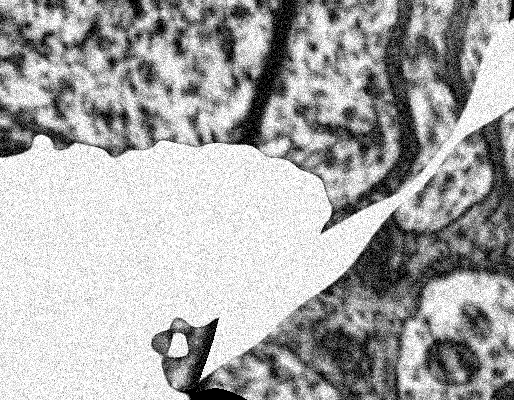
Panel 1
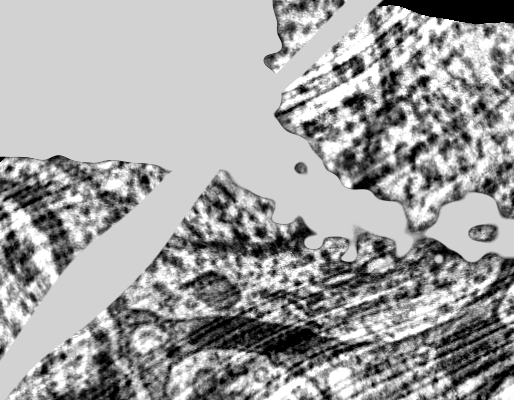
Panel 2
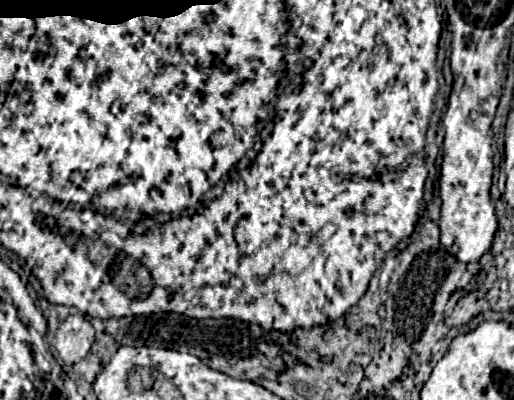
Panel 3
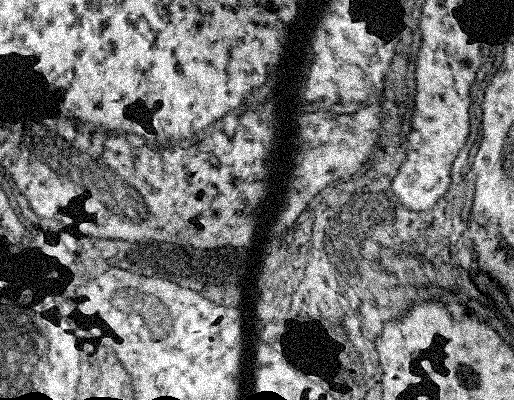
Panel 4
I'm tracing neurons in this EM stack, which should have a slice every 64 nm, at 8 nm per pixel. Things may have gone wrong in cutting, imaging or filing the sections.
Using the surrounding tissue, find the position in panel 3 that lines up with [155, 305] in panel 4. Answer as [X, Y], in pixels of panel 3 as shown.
[160, 375]

